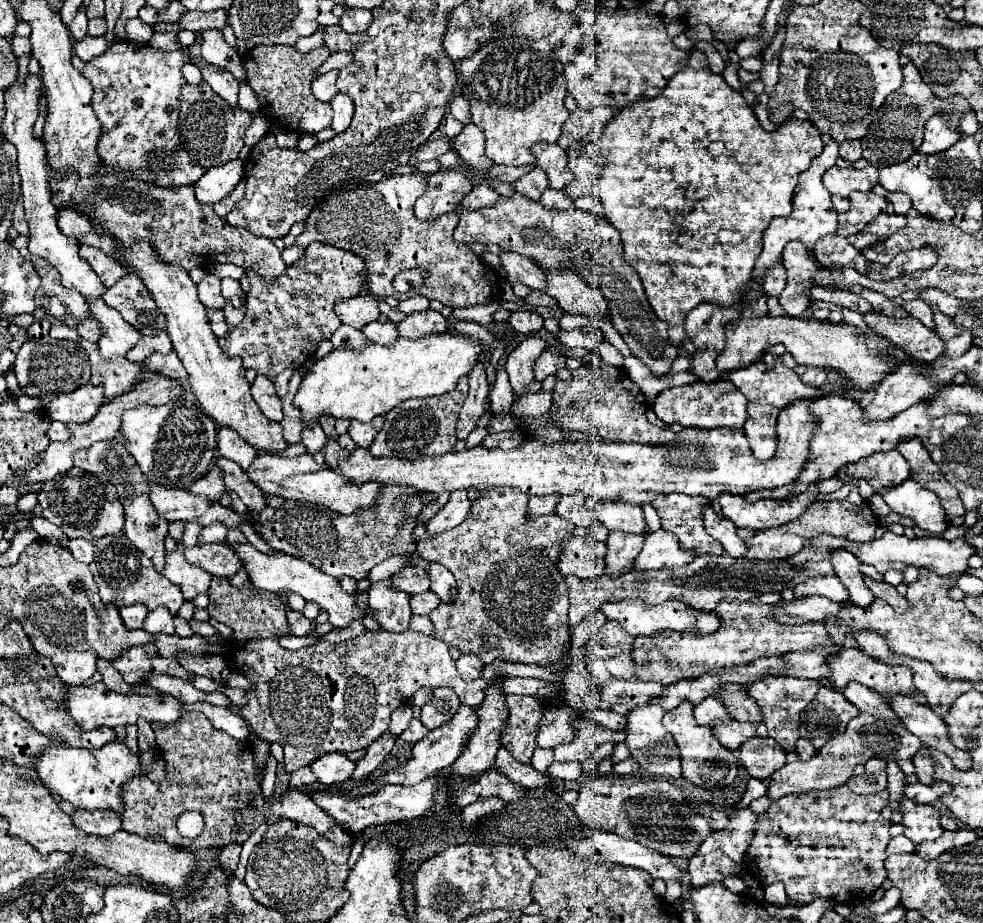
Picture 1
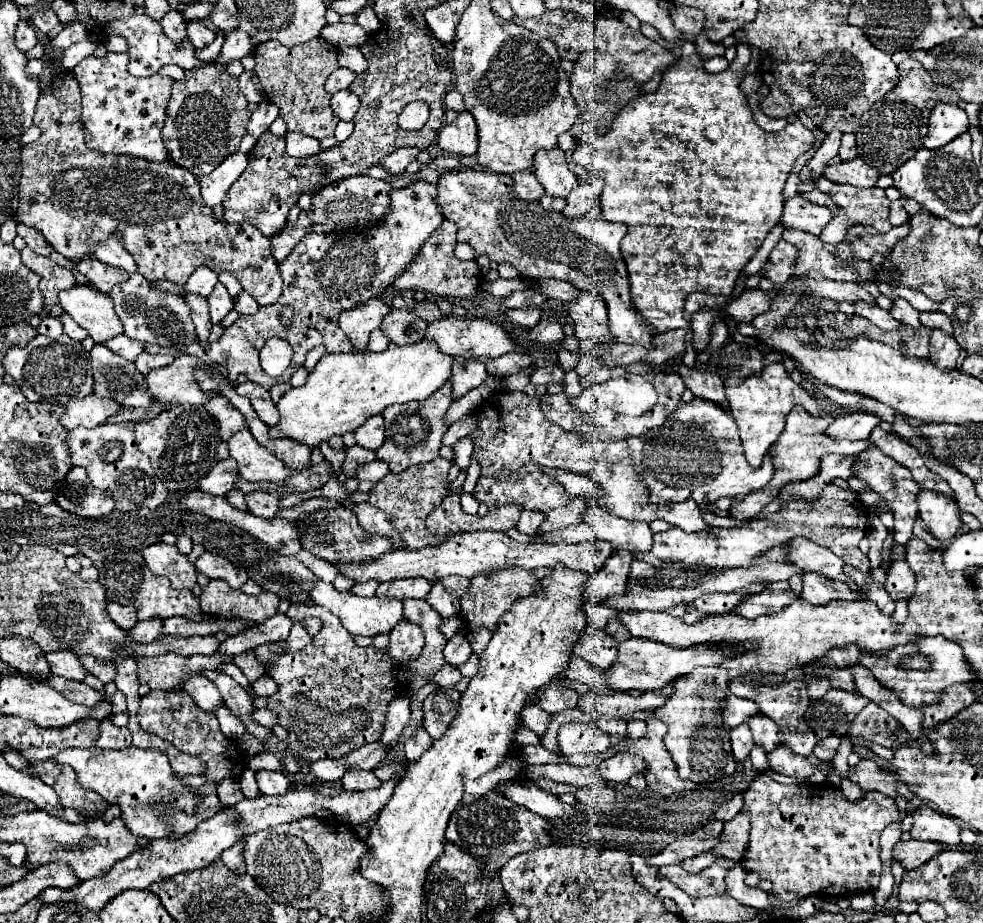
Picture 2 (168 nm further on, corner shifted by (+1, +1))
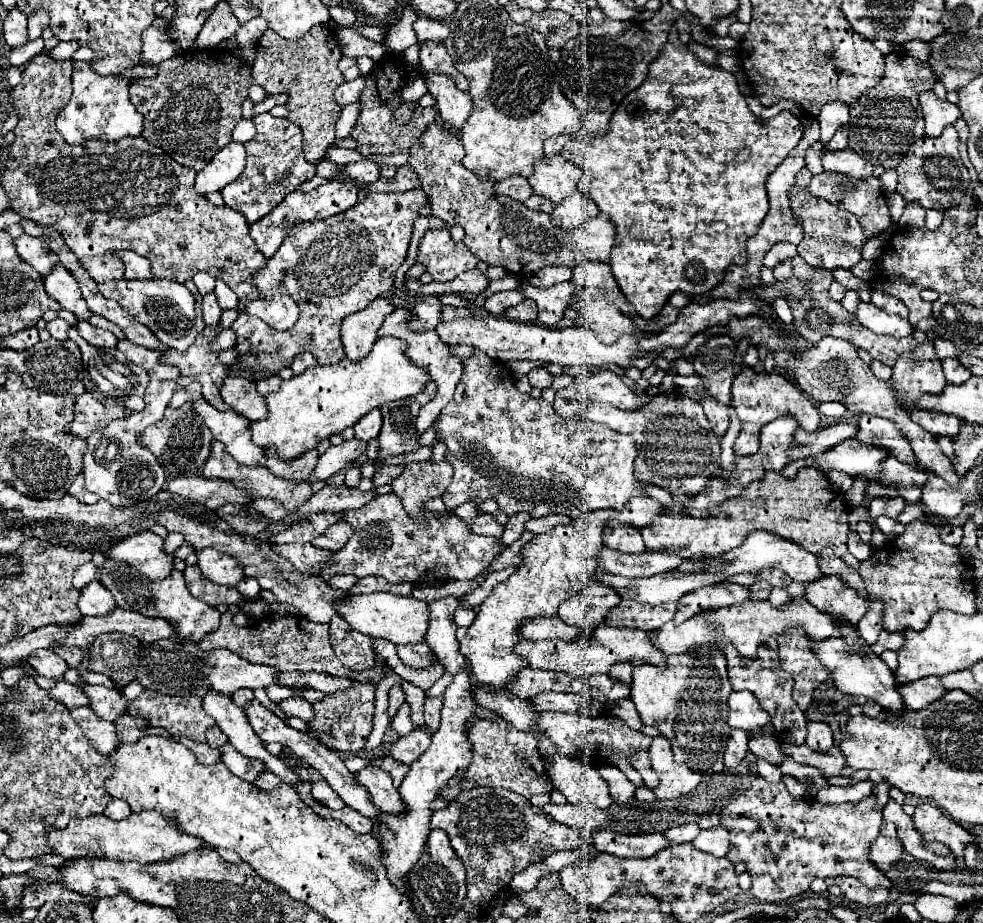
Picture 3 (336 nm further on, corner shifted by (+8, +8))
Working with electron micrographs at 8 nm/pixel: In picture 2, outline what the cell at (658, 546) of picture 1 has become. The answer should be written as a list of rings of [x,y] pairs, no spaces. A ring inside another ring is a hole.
[[[830,483],[822,489],[816,501],[792,499],[778,513],[750,519],[748,525],[744,527],[732,527],[732,529],[714,527],[710,531],[696,531],[696,533],[686,533],[682,529],[670,527],[664,533],[656,533],[650,553],[638,555],[638,559],[654,567],[662,567],[668,563],[680,563],[686,567],[702,565],[708,569],[750,567],[752,559],[764,555],[768,549],[784,541],[790,541],[792,537],[806,537],[812,543],[830,549],[844,563],[850,563],[859,571],[867,573],[870,570],[868,557],[858,547],[860,539],[866,535],[866,525],[868,525],[868,509],[860,503],[858,495],[852,489],[840,489],[834,483]]]

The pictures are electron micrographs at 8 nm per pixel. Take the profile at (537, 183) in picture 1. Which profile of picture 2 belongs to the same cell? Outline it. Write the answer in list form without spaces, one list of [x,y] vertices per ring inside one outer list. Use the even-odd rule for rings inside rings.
[[[518,171],[512,175],[514,179],[514,197],[522,199],[522,201],[538,201],[544,195],[542,185],[536,181],[532,171]]]

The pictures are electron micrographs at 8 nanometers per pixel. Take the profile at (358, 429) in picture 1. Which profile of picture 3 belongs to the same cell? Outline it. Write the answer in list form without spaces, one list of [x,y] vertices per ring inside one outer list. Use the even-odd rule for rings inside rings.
[[[371,410],[369,414],[365,414],[355,426],[355,438],[361,442],[371,442],[379,436],[381,430],[381,412],[379,410]]]

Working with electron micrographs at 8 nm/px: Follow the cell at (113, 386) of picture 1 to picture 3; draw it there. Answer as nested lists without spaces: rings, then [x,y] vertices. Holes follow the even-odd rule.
[[[75,338],[77,346],[81,348],[83,362],[85,362],[85,388],[99,400],[105,402],[109,398],[121,402],[127,410],[143,410],[145,390],[149,384],[149,374],[141,366],[129,362],[117,348],[97,348],[85,342],[83,338]]]

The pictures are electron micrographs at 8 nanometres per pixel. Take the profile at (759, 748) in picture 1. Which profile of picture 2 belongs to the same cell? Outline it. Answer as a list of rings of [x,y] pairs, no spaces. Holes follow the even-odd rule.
[[[780,745],[772,753],[768,753],[768,763],[770,763],[772,771],[776,771],[780,775],[794,777],[798,781],[808,779],[814,771],[814,765],[810,765],[806,757],[788,751],[784,745]]]

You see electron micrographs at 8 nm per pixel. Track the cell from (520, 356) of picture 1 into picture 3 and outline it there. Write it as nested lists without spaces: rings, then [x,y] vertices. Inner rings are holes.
[[[561,282],[561,284],[553,284],[549,288],[533,288],[533,286],[519,286],[519,290],[535,300],[537,308],[539,308],[539,318],[537,322],[541,326],[557,326],[557,322],[563,318],[565,308],[569,306],[569,300],[573,296],[573,282]]]

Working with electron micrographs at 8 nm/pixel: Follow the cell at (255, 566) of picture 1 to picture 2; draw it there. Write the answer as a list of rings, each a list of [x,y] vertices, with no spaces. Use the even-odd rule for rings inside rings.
[[[318,579],[318,583],[314,585],[314,591],[310,591],[310,599],[316,605],[322,605],[326,609],[330,609],[340,623],[352,633],[352,635],[366,635],[366,637],[376,637],[376,635],[390,635],[390,631],[404,621],[404,603],[400,599],[394,597],[356,597],[348,591],[338,593],[332,583],[324,583],[322,579]]]

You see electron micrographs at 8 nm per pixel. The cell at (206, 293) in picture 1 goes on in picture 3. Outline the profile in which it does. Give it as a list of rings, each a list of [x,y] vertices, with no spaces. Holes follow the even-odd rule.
[[[215,292],[205,294],[205,296],[203,296],[203,320],[205,320],[205,324],[207,324],[207,326],[217,324],[219,318],[221,318],[221,314],[223,314],[223,310],[221,310],[219,304],[217,304]]]

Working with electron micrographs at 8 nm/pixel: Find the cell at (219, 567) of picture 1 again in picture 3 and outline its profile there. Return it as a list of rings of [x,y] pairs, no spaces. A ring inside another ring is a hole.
[[[213,548],[197,552],[197,566],[209,580],[217,584],[235,586],[243,578],[243,568],[239,566],[239,562],[229,554],[221,554]]]

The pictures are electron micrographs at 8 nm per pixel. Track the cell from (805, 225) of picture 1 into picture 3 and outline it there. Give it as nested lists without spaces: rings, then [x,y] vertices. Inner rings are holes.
[[[831,102],[821,108],[817,120],[821,126],[821,142],[827,144],[833,138],[833,134],[849,122],[849,106],[841,102]]]

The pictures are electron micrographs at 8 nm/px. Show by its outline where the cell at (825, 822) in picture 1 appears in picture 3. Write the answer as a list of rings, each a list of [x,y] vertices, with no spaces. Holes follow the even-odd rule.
[[[755,776],[753,784],[721,810],[721,826],[729,830],[731,842],[727,858],[731,862],[747,864],[747,872],[753,878],[751,894],[763,902],[785,902],[789,898],[795,898],[809,890],[809,884],[815,876],[837,878],[841,874],[847,874],[857,878],[867,888],[883,886],[890,889],[892,882],[887,874],[869,860],[869,846],[873,838],[879,836],[881,820],[883,814],[881,808],[877,808],[877,794],[869,794],[855,804],[823,804],[817,798],[793,798],[783,782],[771,784],[761,776]]]

